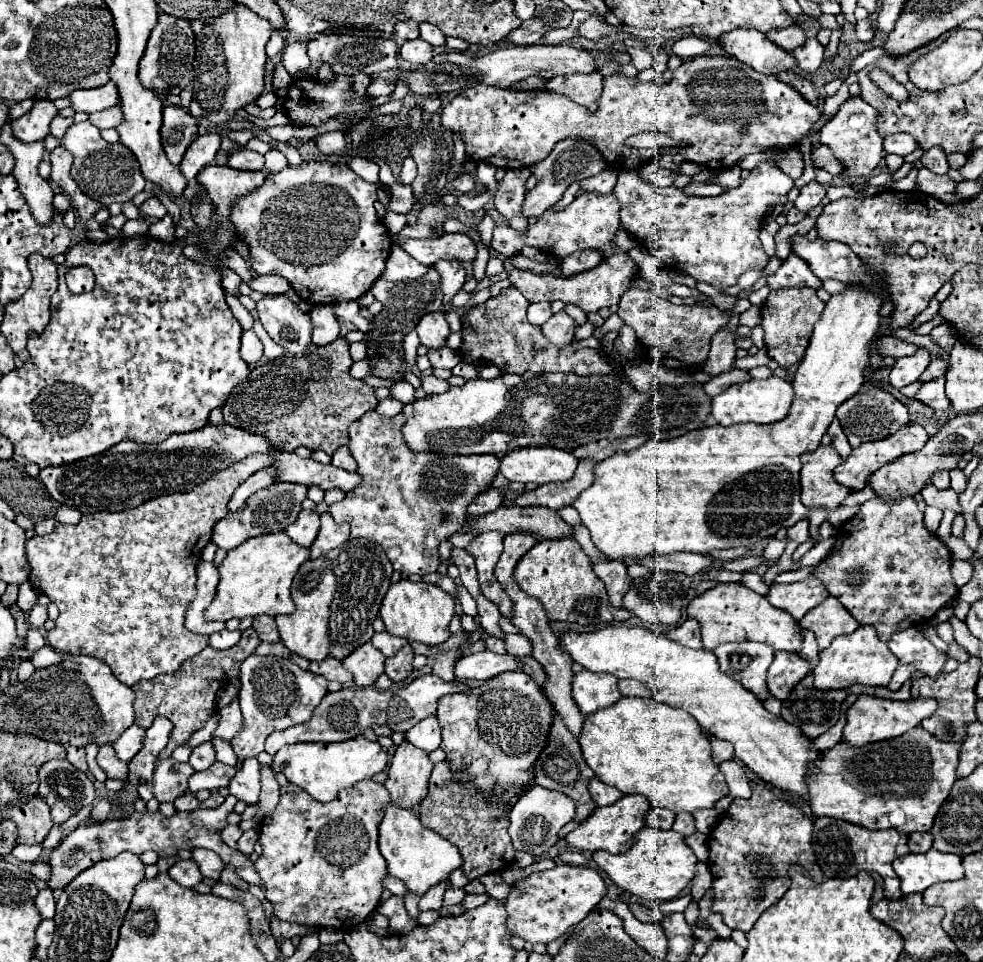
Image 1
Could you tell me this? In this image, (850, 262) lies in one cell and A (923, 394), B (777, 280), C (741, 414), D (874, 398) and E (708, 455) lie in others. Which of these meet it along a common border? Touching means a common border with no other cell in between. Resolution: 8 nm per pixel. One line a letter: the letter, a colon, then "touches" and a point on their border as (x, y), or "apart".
A: apart
B: touches (807, 264)
C: apart
D: apart
E: touches (859, 282)

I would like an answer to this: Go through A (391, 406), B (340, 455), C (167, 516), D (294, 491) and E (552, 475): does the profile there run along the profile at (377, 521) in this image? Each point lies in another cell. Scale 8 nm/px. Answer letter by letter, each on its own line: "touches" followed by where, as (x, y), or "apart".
A: touches (385, 416)
B: touches (352, 457)
C: touches (358, 483)
D: apart
E: touches (499, 463)

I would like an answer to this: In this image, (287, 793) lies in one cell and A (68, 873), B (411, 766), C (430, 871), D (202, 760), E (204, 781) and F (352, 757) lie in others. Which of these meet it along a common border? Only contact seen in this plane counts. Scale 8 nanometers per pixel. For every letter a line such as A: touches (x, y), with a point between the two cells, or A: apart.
A: touches (257, 873)
B: touches (387, 791)
C: touches (378, 839)
D: apart
E: apart
F: touches (329, 800)

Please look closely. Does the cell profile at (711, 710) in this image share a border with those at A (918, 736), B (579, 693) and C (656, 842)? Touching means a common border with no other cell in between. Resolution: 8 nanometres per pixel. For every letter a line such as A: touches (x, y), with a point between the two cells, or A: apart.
A: touches (806, 777)
B: touches (601, 673)
C: apart

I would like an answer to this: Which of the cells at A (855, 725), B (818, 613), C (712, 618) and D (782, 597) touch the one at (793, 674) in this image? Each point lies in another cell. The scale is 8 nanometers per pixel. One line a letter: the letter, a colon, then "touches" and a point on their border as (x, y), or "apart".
A: apart
B: apart
C: touches (786, 652)
D: apart

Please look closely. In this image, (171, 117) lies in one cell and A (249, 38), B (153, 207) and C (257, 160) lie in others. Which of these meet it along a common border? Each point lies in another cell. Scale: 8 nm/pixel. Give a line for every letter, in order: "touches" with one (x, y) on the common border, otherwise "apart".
A: touches (193, 114)
B: apart
C: apart

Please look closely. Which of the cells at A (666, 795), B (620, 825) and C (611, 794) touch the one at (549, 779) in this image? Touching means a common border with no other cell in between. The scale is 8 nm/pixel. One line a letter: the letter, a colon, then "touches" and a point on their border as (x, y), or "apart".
A: touches (584, 758)
B: touches (590, 815)
C: touches (590, 793)

